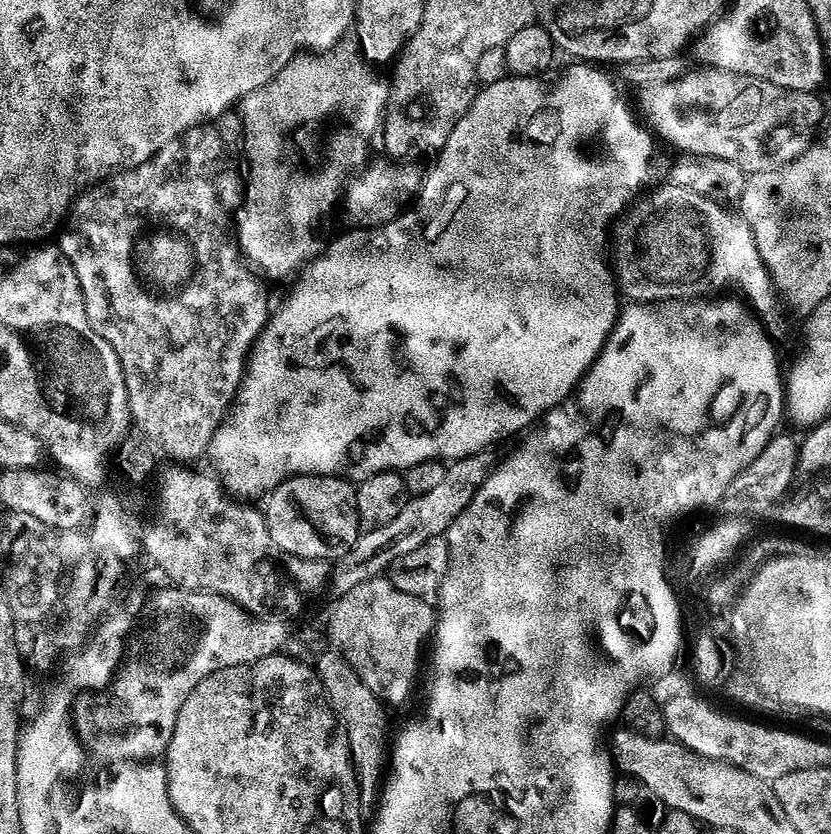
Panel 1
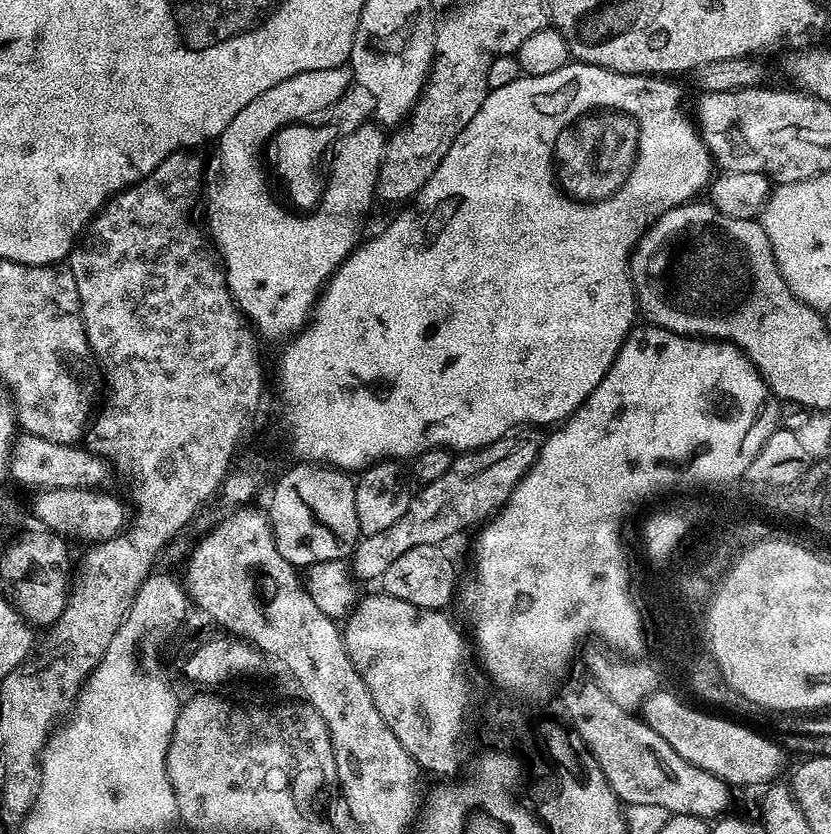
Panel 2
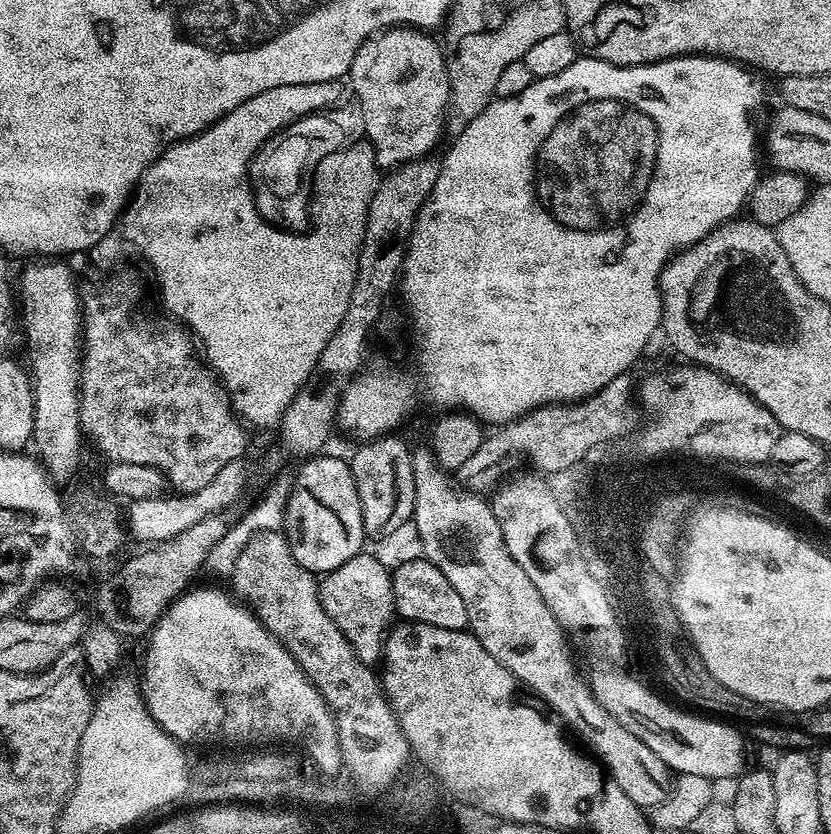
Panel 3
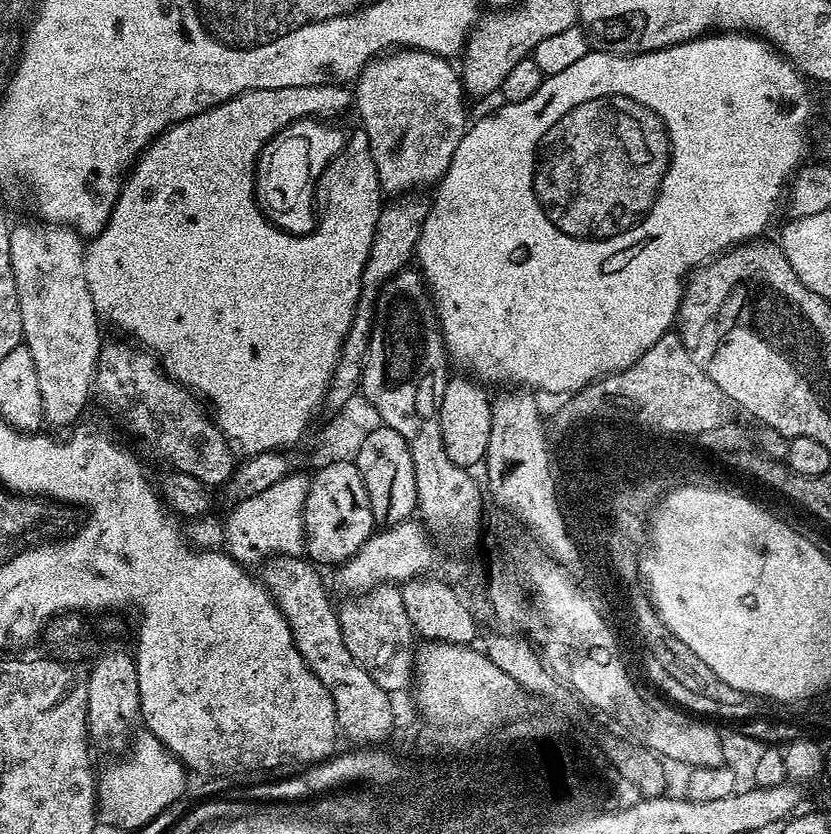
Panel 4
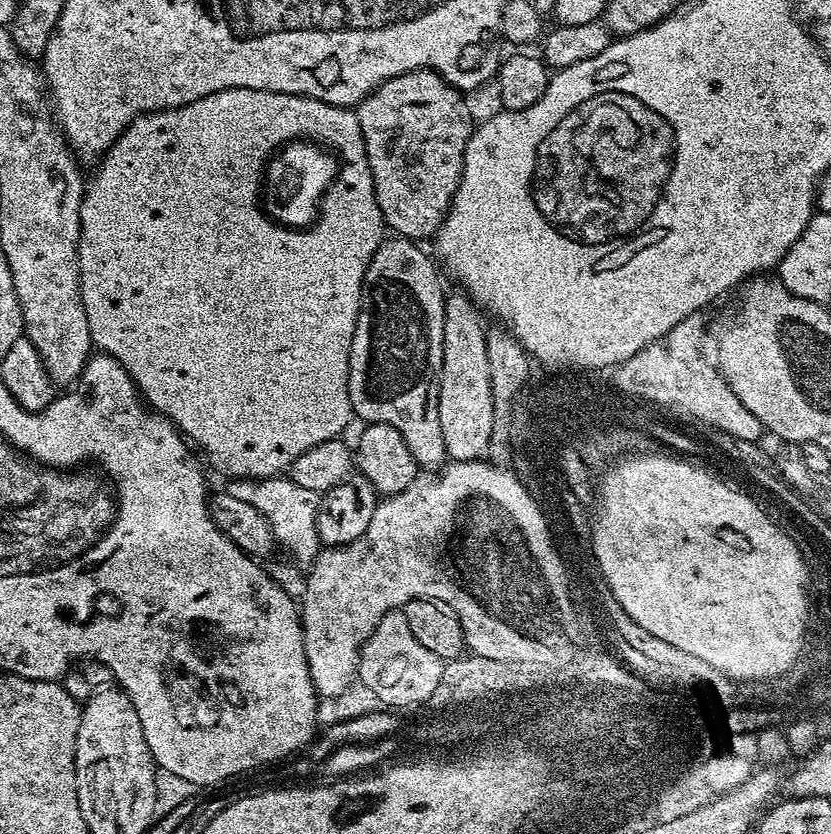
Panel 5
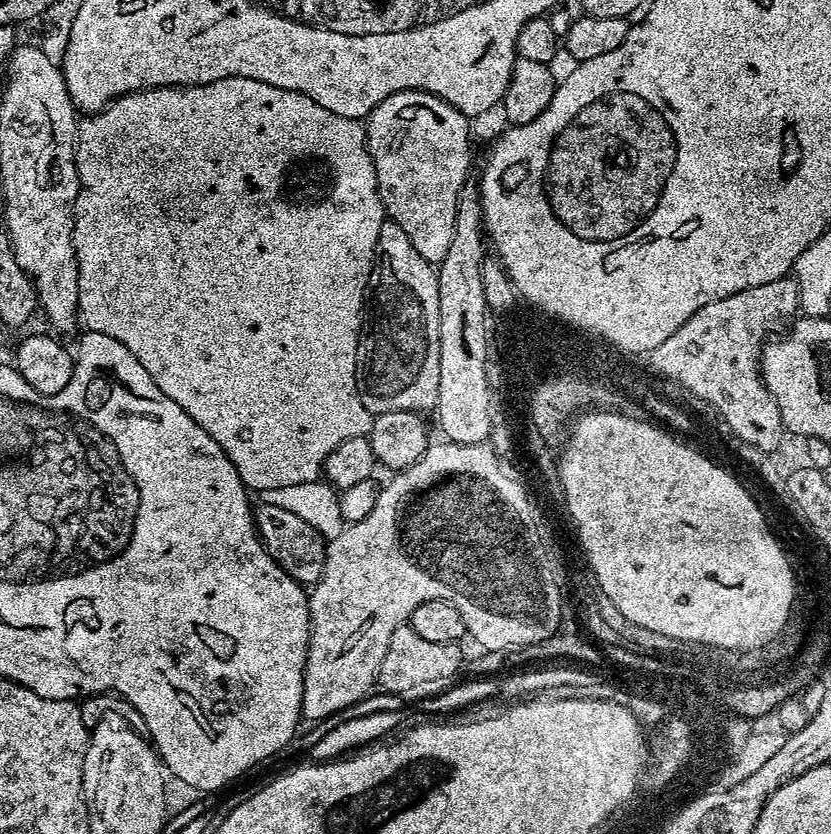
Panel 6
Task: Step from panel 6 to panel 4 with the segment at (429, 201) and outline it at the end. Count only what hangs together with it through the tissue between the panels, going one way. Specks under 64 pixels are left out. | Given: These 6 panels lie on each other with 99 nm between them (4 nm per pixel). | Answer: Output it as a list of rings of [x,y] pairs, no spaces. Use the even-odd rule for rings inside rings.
[[[401,48],[399,50],[389,51],[387,54],[381,54],[371,62],[369,62],[360,75],[354,81],[354,108],[360,114],[360,124],[362,134],[368,140],[370,146],[370,154],[374,158],[374,170],[378,174],[378,182],[381,189],[385,193],[396,192],[392,194],[412,194],[415,188],[424,188],[435,186],[440,183],[440,179],[446,174],[446,170],[450,166],[450,158],[454,154],[454,150],[458,150],[458,142],[462,142],[466,129],[469,127],[470,119],[468,120],[468,112],[464,109],[464,100],[466,101],[466,93],[464,85],[461,81],[459,71],[452,68],[453,61],[443,56],[436,56],[432,52],[424,52],[421,48]]]

